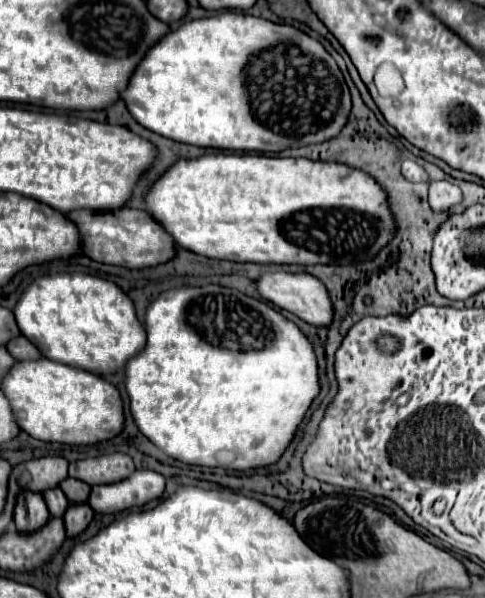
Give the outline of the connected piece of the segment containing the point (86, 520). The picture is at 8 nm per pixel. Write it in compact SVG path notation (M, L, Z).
M87 503L71 505L67 509L67 513L63 515L67 537L77 537L79 533L83 533L87 529L87 525L91 523L91 519L93 519L93 509Z

